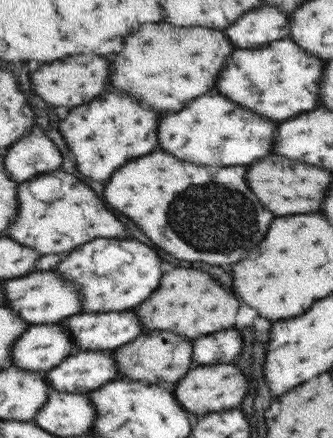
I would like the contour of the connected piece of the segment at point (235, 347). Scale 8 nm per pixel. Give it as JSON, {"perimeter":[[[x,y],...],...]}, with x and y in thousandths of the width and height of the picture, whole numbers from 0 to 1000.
{"perimeter":[[[700,747],[595,769],[577,785],[580,838],[601,838],[703,826],[730,801],[736,779],[718,749]]]}

